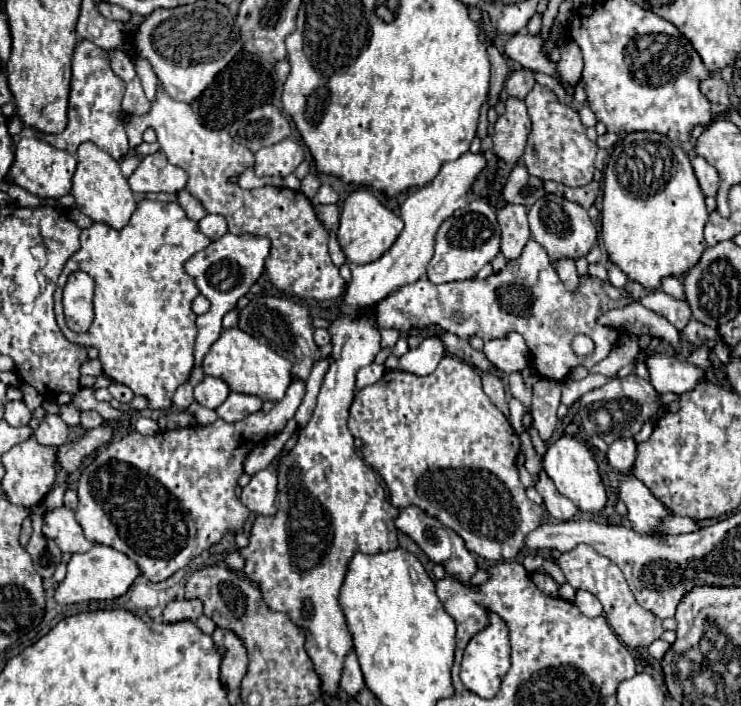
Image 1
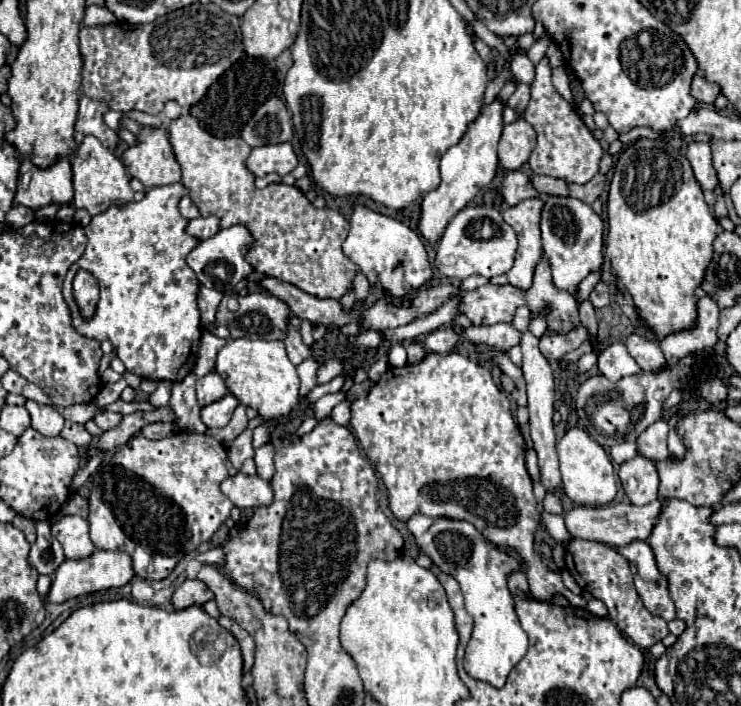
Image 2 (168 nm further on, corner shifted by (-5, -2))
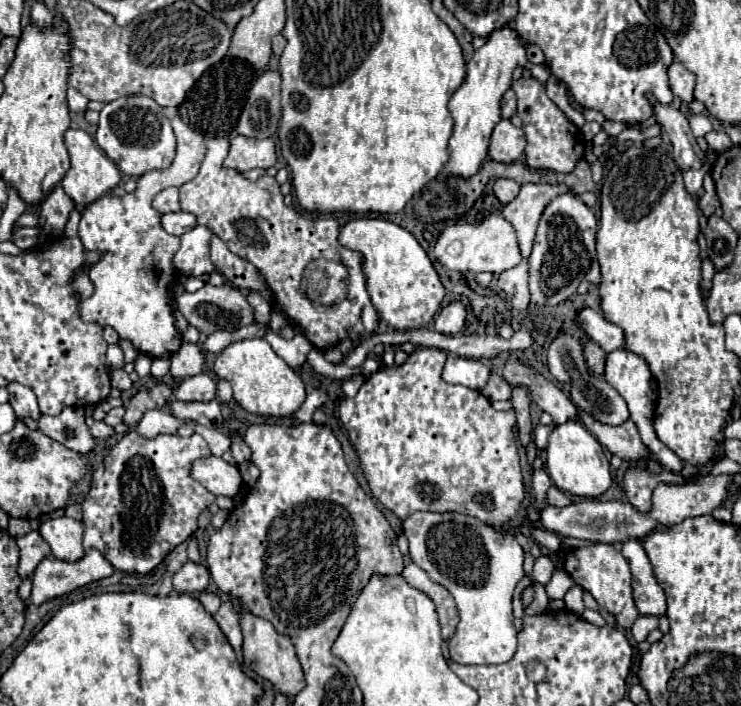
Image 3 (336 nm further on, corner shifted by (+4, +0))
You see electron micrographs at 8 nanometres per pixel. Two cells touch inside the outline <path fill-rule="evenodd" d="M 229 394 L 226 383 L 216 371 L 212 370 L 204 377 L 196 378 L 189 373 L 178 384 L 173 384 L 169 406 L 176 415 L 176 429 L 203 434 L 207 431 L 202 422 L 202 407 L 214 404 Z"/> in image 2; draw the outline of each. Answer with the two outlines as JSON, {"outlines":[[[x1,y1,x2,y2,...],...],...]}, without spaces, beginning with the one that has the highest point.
{"outlines":[[[212,370,204,377,197,378,196,396,201,407,214,404,214,402,223,399,228,394,229,389,226,388,226,383,216,371]],[[189,373,178,384,173,384,169,406,176,415,176,429,203,434,206,425,200,417,201,405,196,396,196,374]]]}

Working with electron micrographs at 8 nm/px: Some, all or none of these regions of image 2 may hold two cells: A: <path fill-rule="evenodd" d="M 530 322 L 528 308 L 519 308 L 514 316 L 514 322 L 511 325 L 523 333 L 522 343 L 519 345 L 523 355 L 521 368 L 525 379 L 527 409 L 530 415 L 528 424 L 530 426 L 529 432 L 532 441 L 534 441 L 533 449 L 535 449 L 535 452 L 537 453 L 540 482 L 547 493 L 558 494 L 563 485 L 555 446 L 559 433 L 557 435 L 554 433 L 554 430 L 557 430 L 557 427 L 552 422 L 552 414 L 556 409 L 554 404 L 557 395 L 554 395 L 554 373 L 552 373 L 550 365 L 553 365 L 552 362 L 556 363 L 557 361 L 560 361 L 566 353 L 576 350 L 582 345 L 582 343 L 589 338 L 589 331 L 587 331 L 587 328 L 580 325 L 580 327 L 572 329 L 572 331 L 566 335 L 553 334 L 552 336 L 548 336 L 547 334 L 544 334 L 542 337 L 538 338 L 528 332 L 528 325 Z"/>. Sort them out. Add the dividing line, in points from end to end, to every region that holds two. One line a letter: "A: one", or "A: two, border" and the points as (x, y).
A: two, border (539, 338), (537, 345), (539, 352), (546, 359), (552, 361)

